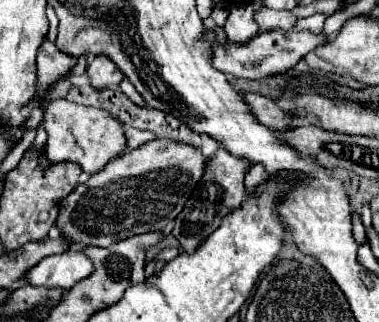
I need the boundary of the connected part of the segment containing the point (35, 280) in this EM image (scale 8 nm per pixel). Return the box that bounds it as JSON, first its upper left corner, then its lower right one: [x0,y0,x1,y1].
[25,251,93,289]

